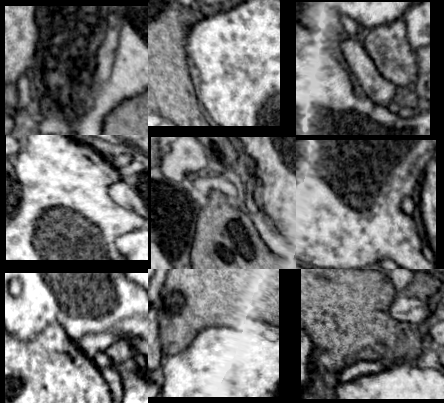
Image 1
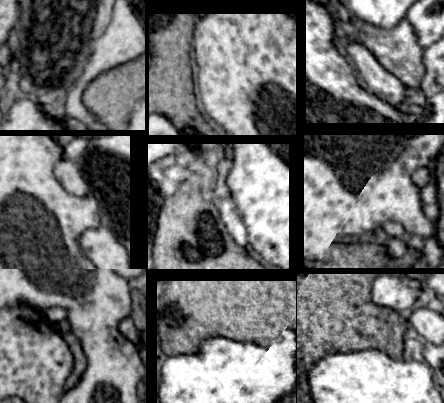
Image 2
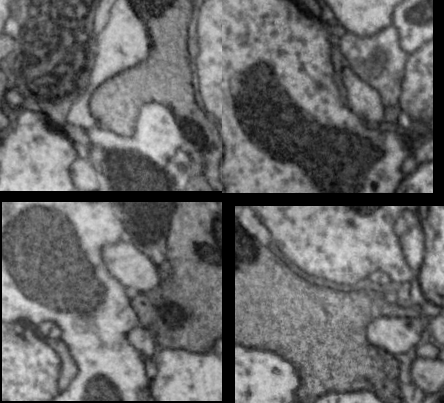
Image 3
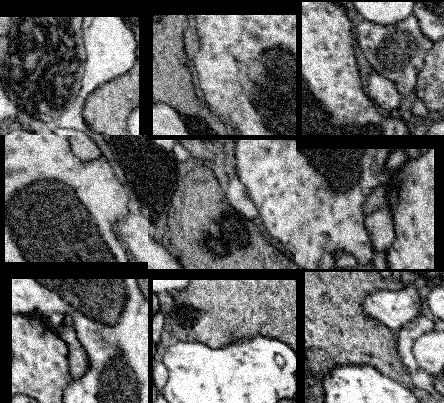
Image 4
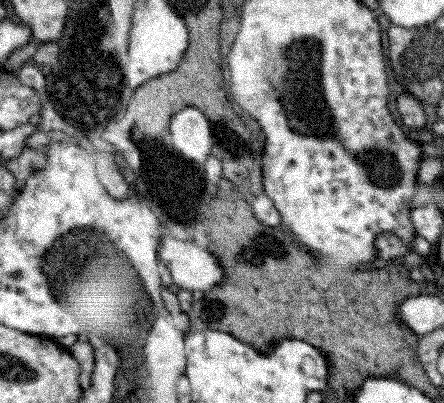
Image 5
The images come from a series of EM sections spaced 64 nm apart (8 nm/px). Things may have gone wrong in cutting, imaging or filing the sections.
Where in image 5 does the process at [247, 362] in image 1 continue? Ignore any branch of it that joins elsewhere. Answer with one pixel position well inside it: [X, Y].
[244, 397]

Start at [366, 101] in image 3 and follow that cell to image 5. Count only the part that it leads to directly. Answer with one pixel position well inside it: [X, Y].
[410, 109]

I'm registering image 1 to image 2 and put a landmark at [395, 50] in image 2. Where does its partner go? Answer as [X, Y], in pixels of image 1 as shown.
[394, 51]

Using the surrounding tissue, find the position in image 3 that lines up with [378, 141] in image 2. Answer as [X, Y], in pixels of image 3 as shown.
[350, 147]

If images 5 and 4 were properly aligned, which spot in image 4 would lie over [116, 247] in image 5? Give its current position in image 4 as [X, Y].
[80, 198]

